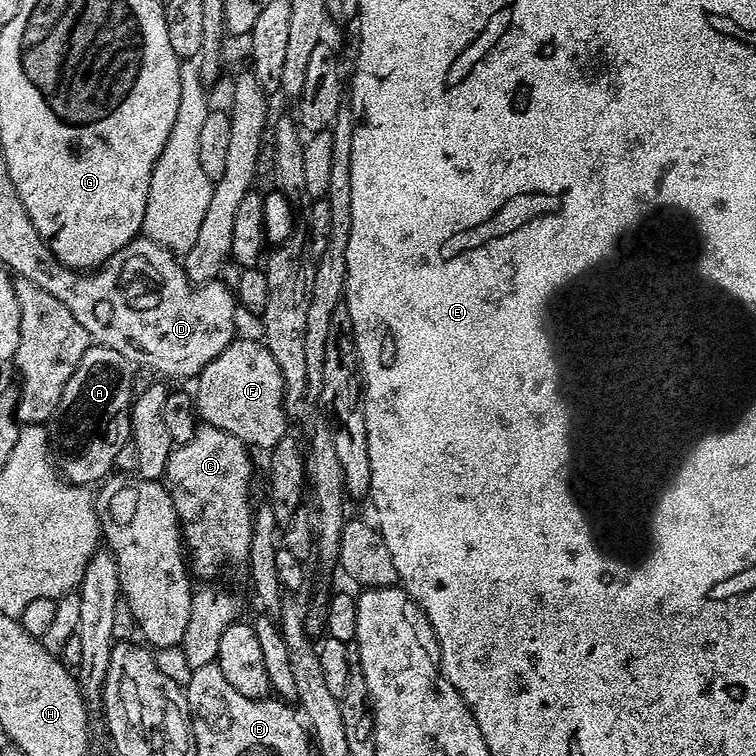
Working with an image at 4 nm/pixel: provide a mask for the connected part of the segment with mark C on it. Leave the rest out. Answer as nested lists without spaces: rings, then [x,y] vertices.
[[[201,423],[194,438],[185,444],[177,444],[166,462],[162,480],[176,507],[180,520],[182,543],[190,553],[190,572],[193,577],[212,576],[223,564],[241,564],[247,561],[251,550],[253,501],[248,501],[252,492],[252,460],[248,457],[249,445],[242,443],[234,434]]]

